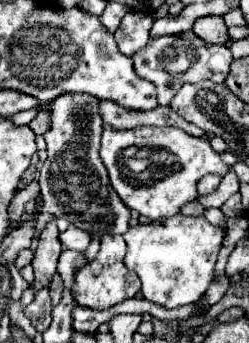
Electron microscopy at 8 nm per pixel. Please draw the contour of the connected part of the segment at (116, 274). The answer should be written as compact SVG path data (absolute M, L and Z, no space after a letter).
M104 236L102 238L102 248L94 260L90 260L86 266L82 266L76 272L72 294L76 304L88 306L92 310L106 310L126 298L134 298L136 292L140 290L140 280L134 272L130 272L124 266L124 254L126 254L126 242L122 236Z

